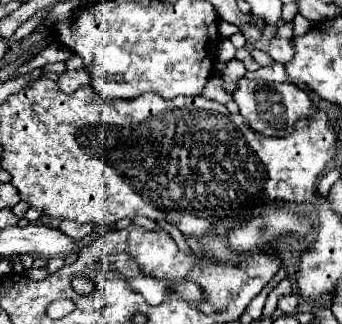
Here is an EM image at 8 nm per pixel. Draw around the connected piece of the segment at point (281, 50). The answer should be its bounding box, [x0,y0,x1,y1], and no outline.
[267,38,294,63]

